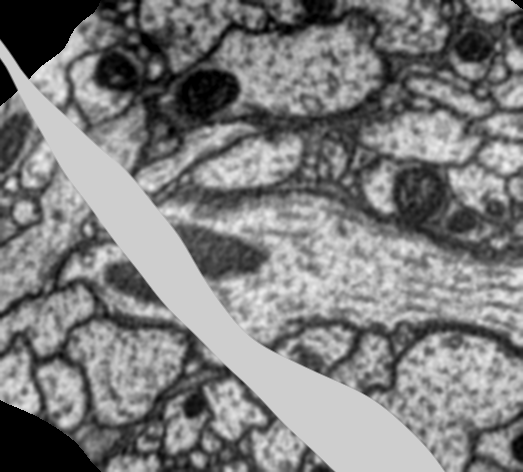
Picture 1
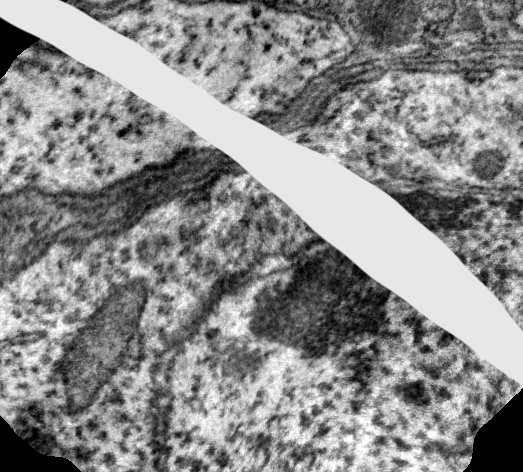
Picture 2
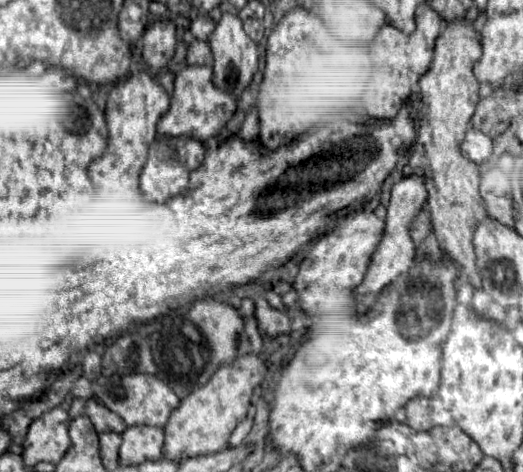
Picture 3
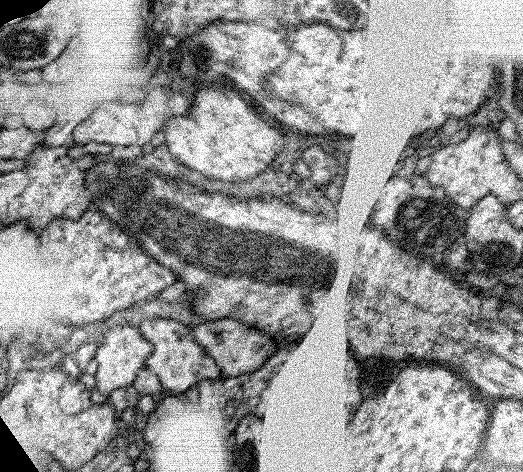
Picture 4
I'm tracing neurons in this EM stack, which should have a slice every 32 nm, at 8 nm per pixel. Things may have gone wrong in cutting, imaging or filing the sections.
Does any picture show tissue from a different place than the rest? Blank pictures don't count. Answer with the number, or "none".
2

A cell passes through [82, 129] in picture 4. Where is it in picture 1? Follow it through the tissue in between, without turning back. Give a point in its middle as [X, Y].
[203, 140]

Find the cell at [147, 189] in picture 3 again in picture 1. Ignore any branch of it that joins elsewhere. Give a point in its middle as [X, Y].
[310, 353]

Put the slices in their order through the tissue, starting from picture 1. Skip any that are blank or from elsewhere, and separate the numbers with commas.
1, 3, 4

